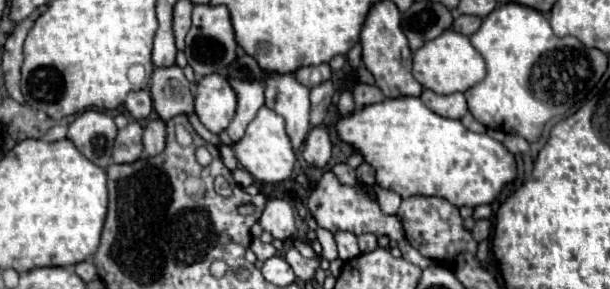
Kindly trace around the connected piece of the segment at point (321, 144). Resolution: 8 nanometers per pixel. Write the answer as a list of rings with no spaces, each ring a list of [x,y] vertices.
[[[315,126],[303,146],[303,158],[313,168],[325,168],[331,158],[331,140],[329,132],[323,126]]]

